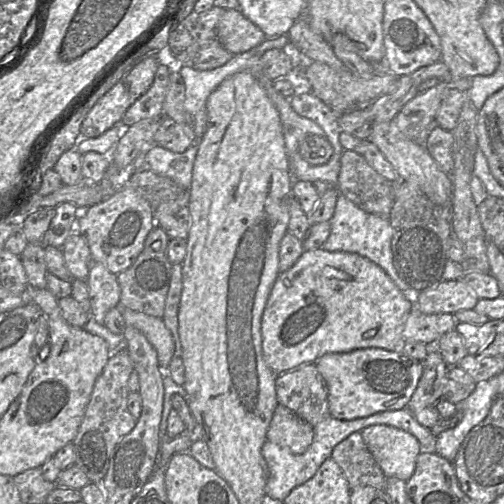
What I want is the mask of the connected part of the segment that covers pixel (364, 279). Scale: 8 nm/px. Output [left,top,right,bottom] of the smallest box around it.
[261,248,413,375]

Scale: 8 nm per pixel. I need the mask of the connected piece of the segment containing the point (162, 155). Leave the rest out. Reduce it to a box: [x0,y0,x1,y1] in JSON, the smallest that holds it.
[146,145,197,191]

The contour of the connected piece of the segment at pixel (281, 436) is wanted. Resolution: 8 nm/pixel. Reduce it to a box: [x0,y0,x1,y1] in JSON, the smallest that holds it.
[266,404,313,454]

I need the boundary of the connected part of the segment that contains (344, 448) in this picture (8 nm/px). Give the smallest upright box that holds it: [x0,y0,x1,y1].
[331,432,386,491]

